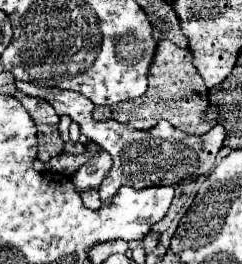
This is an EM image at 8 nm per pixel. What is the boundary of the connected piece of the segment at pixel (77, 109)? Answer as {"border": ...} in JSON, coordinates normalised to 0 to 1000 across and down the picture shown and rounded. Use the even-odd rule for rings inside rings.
{"border":[[[66,303],[66,333],[91,341],[99,356],[198,379],[223,402],[240,439],[264,439],[264,432],[289,439],[314,470],[331,470],[347,515],[413,545],[463,591],[463,636],[405,712],[421,765],[446,765],[488,727],[496,705],[545,705],[545,712],[603,712],[603,705],[645,705],[645,697],[760,705],[769,689],[793,689],[818,667],[860,659],[934,523],[934,492],[917,470],[876,477],[876,492],[835,515],[785,515],[744,492],[719,492],[711,470],[694,462],[653,462],[653,477],[636,477],[628,492],[545,492],[479,455],[405,462],[380,447],[388,394],[322,348],[248,341],[248,333],[165,333],[140,318],[99,318],[83,303]],[[802,583],[818,591],[810,652],[802,652]]]}

